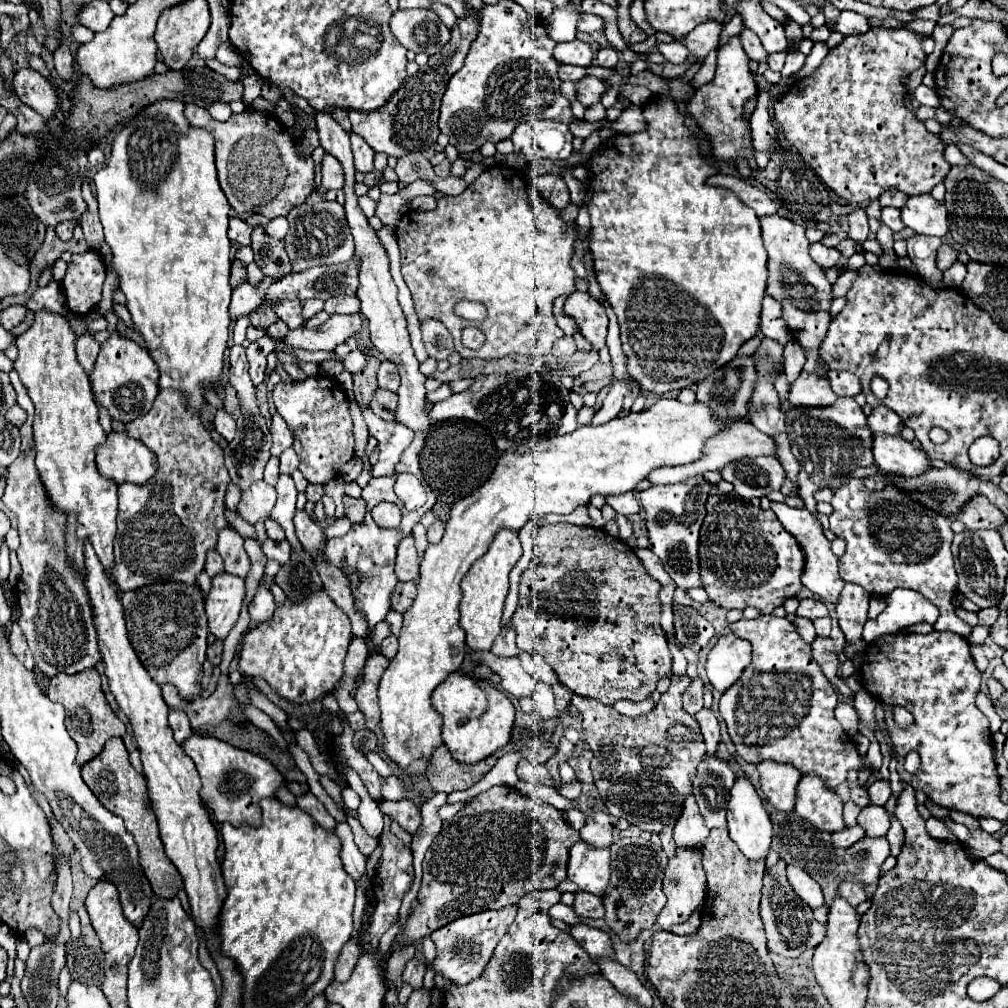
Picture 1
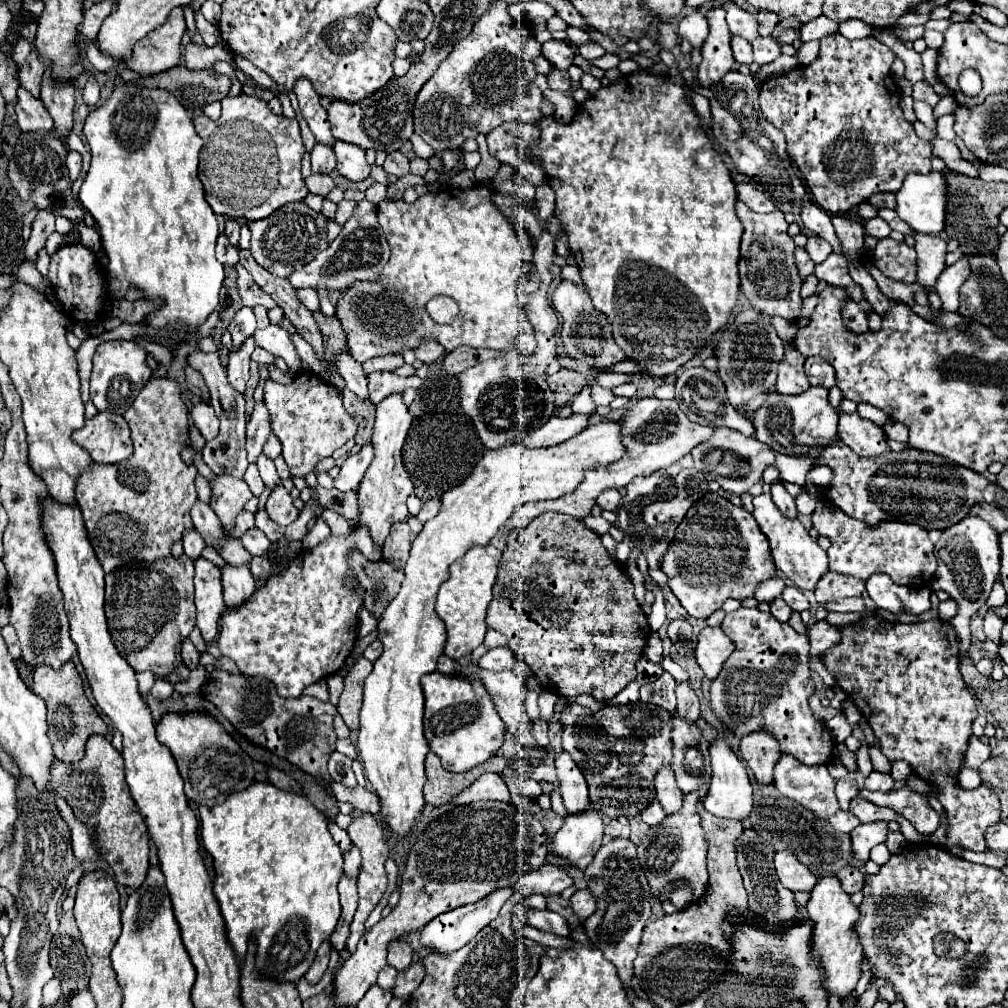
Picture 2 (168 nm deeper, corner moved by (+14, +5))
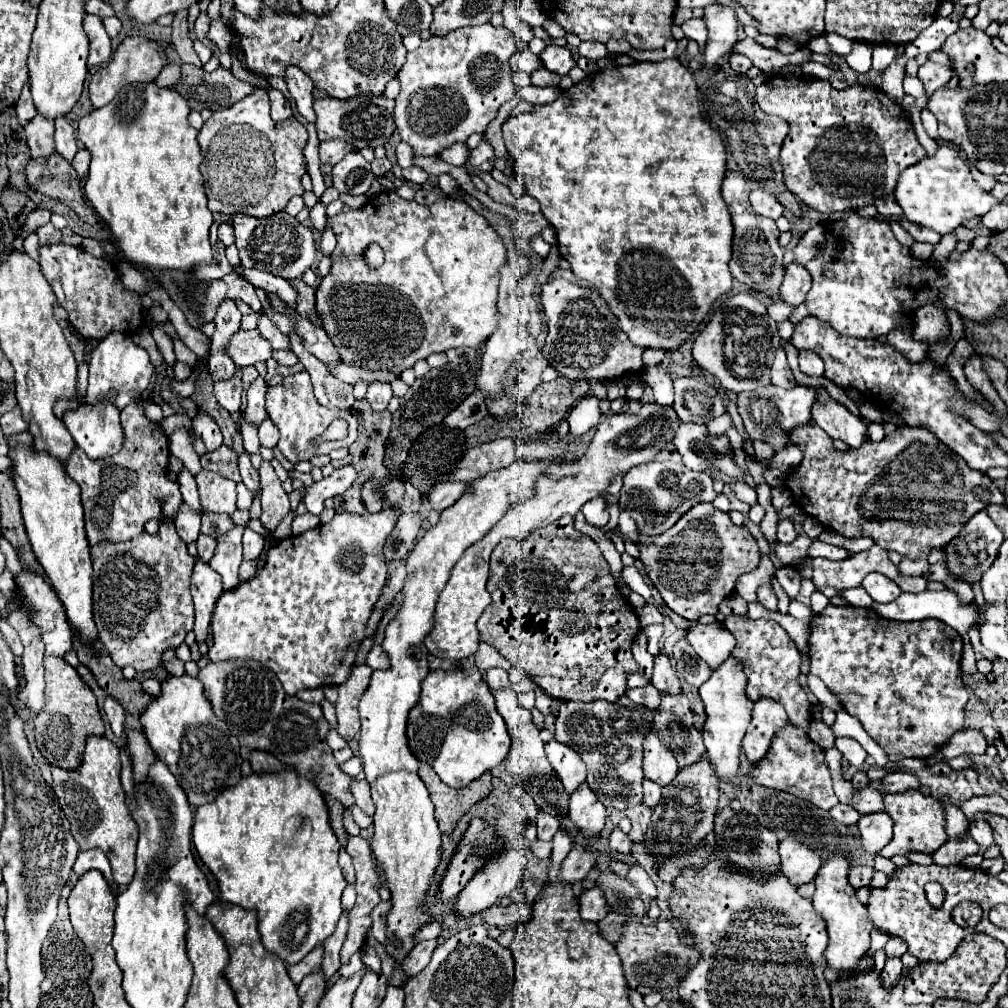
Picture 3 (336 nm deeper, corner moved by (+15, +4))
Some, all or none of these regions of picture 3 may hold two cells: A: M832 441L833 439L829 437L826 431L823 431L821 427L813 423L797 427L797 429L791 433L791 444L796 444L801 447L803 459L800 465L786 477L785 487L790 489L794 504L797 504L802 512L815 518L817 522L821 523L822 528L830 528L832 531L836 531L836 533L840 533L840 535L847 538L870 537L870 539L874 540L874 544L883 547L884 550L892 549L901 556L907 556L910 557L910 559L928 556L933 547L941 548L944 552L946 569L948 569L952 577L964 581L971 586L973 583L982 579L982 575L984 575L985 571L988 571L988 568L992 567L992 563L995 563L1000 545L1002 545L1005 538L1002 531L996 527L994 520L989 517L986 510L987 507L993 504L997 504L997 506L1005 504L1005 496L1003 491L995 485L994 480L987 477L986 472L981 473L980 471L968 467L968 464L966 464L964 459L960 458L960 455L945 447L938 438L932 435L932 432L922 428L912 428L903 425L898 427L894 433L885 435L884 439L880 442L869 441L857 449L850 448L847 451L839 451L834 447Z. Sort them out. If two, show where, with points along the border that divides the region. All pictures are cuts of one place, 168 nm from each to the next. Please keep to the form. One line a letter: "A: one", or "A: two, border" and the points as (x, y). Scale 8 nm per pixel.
A: two, border (985, 509), (978, 510), (941, 548)

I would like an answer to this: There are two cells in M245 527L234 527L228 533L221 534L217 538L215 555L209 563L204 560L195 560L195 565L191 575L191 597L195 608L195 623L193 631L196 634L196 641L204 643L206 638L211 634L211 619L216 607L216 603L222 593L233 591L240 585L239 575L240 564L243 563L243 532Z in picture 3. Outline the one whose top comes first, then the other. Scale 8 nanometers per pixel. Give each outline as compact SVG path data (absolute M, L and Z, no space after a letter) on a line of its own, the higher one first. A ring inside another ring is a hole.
M234 527L217 538L215 555L209 565L222 579L224 591L233 591L240 585L240 564L243 563L243 532L245 527Z
M196 559L191 575L190 589L195 608L193 631L196 634L196 641L204 643L211 634L214 607L222 593L225 593L222 579L209 563Z

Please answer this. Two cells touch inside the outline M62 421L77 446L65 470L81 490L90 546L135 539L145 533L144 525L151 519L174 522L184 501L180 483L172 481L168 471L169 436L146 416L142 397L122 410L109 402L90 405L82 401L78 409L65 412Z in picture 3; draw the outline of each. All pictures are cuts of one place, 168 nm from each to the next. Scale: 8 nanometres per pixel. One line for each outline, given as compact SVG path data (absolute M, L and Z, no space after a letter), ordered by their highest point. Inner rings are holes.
M142 397L134 400L132 403L128 404L126 407L124 407L124 409L121 410L120 422L124 429L125 443L123 450L120 450L117 455L111 455L106 459L100 460L89 459L88 455L86 455L84 451L77 448L74 449L72 455L70 455L70 458L68 458L65 466L65 470L66 472L68 472L69 478L73 479L73 482L76 482L77 486L79 486L81 490L81 502L83 507L85 531L90 546L99 546L99 543L102 542L122 543L128 542L130 541L130 539L135 539L136 537L139 537L139 535L143 535L143 533L145 533L144 525L146 525L146 523L148 523L148 521L150 521L151 519L157 519L160 522L174 522L176 516L180 512L180 509L184 505L182 492L180 492L180 483L177 480L172 481L172 479L170 479L168 471L168 457L170 457L171 455L169 451L169 436L164 433L163 427L160 427L159 423L150 420L146 416Z
M82 401L78 409L65 412L62 421L77 448L84 451L89 459L106 459L111 455L117 455L123 450L125 443L124 429L120 422L121 410L109 402L99 402L93 405Z

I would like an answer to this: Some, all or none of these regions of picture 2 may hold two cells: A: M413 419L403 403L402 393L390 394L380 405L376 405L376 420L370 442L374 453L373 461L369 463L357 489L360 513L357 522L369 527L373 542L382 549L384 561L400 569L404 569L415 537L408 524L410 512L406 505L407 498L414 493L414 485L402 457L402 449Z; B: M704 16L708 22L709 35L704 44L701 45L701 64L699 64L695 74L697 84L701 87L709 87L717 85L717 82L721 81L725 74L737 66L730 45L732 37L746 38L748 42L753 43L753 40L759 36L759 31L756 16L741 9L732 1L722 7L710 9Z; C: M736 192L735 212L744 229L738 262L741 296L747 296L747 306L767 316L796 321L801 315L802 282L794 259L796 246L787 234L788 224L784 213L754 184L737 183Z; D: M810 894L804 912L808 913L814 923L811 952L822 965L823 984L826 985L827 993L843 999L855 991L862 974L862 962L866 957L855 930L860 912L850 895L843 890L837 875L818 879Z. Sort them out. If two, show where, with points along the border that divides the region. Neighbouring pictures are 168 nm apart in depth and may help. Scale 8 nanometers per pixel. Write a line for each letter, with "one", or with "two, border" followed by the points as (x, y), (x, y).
A: two, border (407, 521), (395, 521), (390, 526), (388, 535), (384, 539), (381, 548)
B: two, border (722, 6), (726, 24), (732, 36)
C: two, border (738, 199), (757, 212), (768, 213), (778, 209)
D: one

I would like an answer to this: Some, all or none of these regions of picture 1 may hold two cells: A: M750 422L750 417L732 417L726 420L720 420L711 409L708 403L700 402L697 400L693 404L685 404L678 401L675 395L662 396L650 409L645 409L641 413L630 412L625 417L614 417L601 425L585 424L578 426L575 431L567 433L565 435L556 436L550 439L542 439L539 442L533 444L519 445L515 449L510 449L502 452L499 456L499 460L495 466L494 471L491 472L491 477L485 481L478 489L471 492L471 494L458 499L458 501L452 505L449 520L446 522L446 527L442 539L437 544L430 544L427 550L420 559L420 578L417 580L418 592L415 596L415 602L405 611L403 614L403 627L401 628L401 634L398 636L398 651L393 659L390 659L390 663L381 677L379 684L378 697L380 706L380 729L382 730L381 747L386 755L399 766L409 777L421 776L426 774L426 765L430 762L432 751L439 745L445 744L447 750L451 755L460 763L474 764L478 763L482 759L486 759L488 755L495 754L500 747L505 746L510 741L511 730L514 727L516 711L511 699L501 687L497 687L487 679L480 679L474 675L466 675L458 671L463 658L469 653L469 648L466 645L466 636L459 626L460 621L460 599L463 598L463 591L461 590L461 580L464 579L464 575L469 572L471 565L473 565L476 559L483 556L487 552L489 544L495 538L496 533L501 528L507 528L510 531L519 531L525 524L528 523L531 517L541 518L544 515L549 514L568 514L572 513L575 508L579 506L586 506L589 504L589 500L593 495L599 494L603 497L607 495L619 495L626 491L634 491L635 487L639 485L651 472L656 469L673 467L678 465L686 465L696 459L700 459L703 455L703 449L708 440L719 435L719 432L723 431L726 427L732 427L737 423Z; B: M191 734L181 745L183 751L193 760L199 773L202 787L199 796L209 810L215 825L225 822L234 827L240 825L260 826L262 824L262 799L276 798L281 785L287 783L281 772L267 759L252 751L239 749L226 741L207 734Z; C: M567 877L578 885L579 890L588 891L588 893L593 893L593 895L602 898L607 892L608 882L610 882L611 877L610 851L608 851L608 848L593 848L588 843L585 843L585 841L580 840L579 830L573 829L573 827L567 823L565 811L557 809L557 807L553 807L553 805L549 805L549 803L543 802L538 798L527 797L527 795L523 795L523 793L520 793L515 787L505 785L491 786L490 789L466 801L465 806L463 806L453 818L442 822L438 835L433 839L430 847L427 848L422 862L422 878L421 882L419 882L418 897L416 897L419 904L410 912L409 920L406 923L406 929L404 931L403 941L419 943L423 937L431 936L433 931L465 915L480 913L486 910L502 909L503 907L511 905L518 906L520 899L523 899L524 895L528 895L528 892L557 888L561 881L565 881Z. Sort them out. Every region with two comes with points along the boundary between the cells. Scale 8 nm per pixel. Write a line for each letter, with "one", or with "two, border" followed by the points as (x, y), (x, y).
A: two, border (457, 670), (451, 672), (431, 693), (431, 706), (441, 718), (441, 740), (443, 743)
B: one
C: two, border (580, 840), (568, 850), (565, 871), (567, 876)

